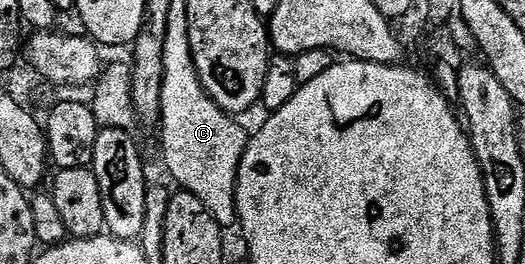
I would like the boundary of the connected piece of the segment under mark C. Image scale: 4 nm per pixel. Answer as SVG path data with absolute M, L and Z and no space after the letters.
M190 38L187 40L166 40L162 46L162 110L160 111L160 122L158 125L158 131L160 131L160 144L164 147L164 155L162 156L163 167L166 168L169 164L172 164L171 170L167 171L167 175L170 177L172 173L176 174L171 178L183 191L194 194L194 198L198 198L202 202L202 206L206 206L206 210L211 216L219 222L221 229L229 230L228 228L235 229L238 221L234 213L233 207L230 203L230 191L233 189L236 181L238 180L238 159L240 155L243 155L245 149L248 148L248 142L250 139L249 133L244 133L244 128L239 124L239 119L233 118L229 113L223 112L221 108L216 105L208 96L208 92L202 86L200 81L199 70L196 69L196 63L194 62L194 54L192 53L192 47L190 46Z

